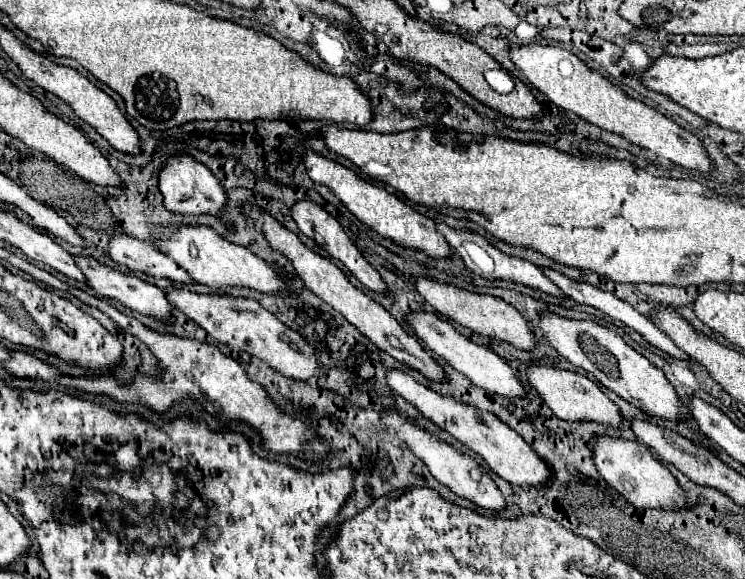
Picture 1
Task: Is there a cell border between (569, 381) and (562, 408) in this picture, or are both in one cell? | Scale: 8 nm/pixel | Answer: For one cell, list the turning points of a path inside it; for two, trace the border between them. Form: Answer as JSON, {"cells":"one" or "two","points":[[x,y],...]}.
{"cells":"one","points":[[570,395]]}

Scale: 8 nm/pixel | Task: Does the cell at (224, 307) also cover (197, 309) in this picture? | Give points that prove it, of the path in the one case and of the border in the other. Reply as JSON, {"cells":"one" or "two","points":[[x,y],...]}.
{"cells":"one","points":[[210,301]]}

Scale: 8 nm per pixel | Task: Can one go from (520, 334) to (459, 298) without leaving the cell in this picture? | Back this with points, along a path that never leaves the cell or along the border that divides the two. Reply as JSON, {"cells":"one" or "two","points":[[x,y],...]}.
{"cells":"one","points":[[486,321]]}

